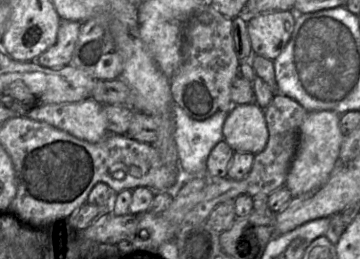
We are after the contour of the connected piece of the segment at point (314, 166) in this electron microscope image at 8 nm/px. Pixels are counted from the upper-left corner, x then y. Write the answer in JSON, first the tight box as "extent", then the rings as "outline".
{"extent":[285,110,344,197],"outline":[[[324,110],[308,112],[300,130],[295,156],[292,160],[285,185],[293,197],[321,187],[328,179],[338,159],[344,135],[340,130],[340,115]]]}

